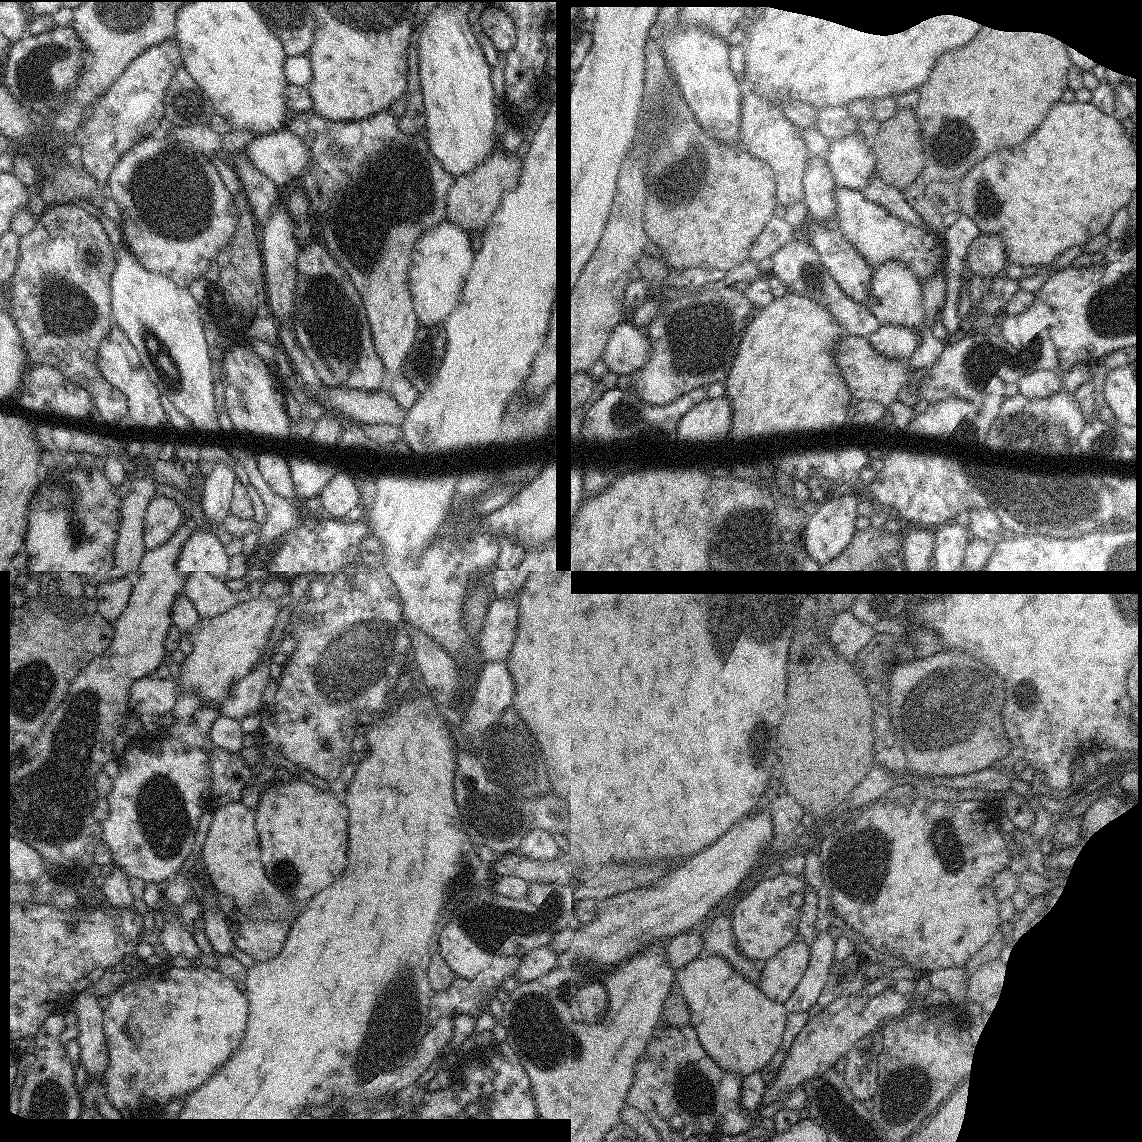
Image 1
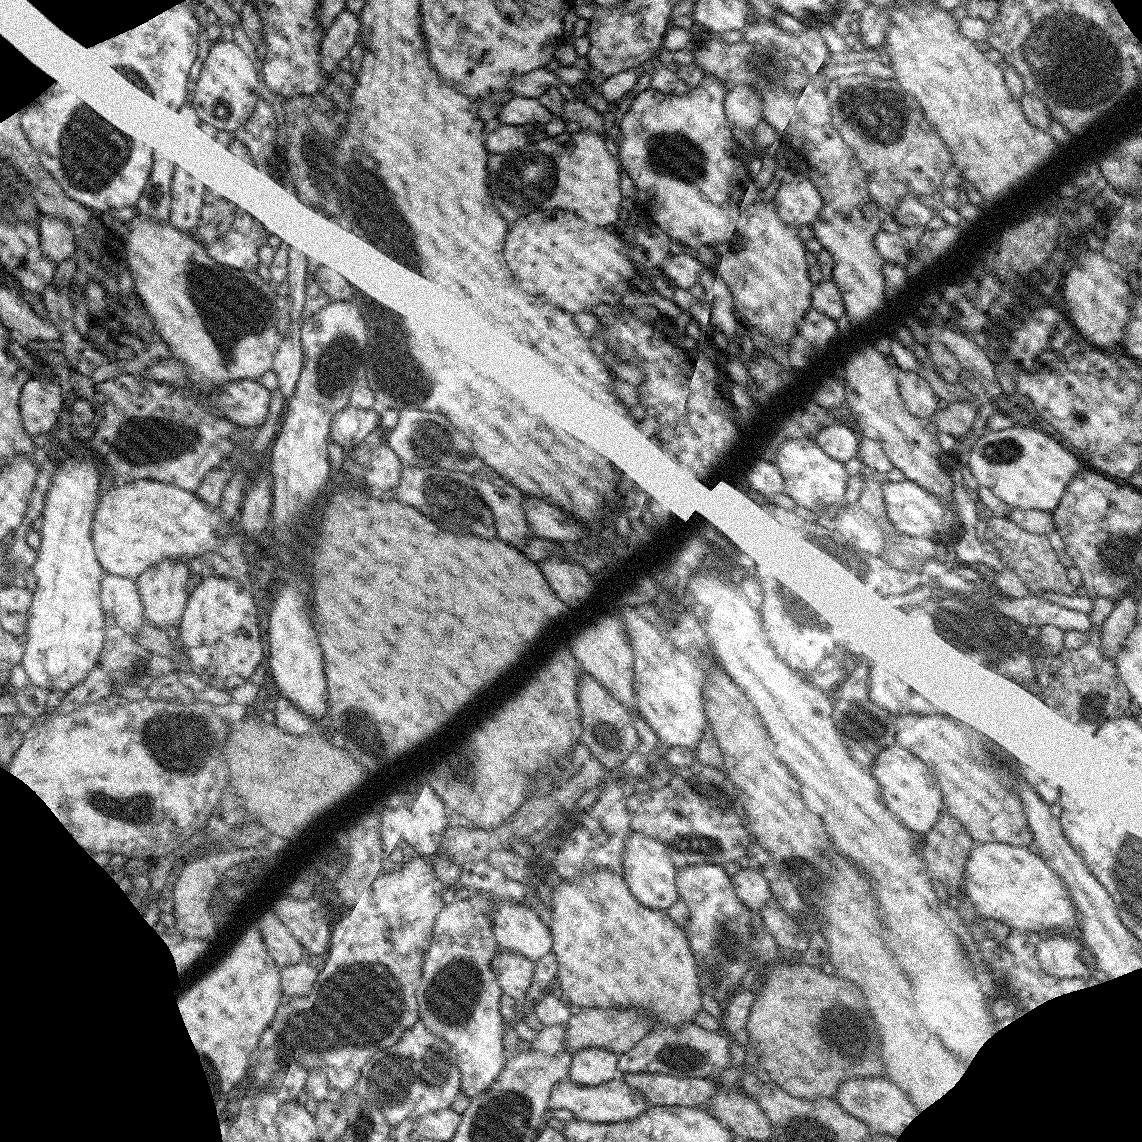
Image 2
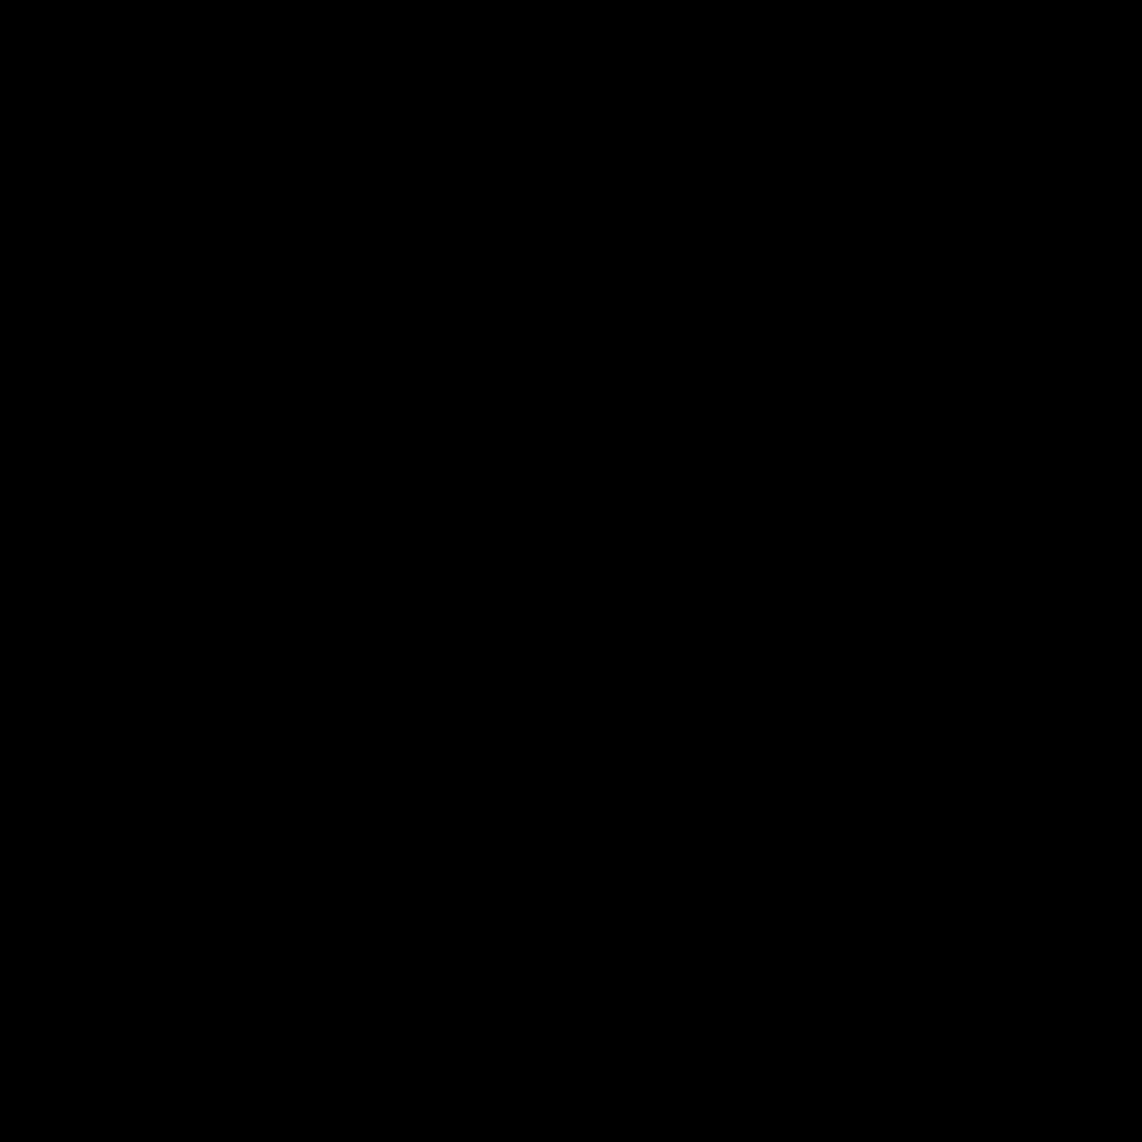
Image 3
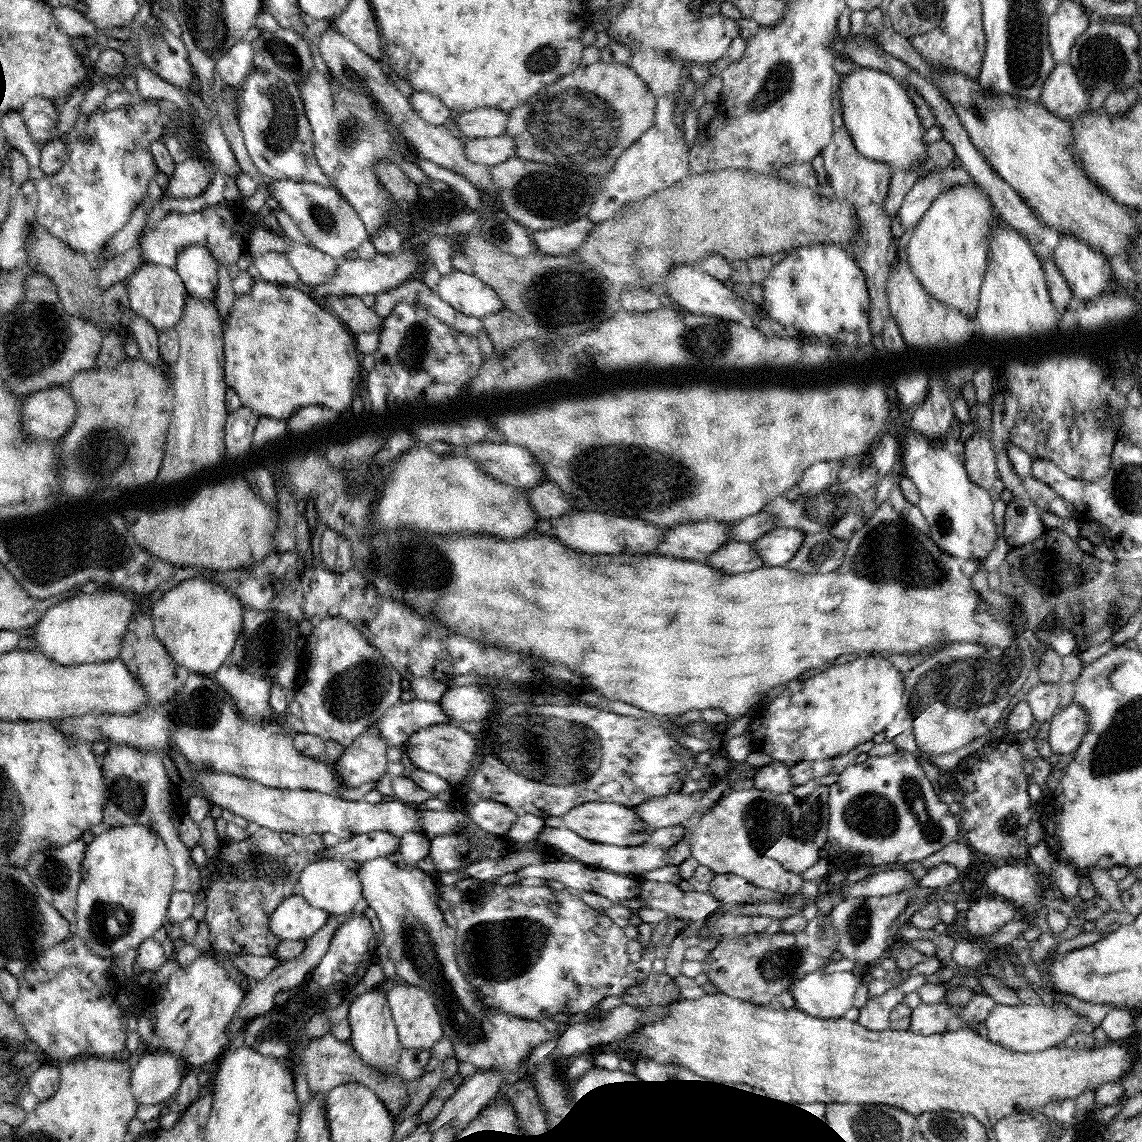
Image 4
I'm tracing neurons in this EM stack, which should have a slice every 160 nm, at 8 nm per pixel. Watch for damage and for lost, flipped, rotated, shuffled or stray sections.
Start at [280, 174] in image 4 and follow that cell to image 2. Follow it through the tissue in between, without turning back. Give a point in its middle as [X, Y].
[419, 1075]

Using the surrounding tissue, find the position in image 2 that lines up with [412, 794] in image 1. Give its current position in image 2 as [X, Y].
[494, 399]

